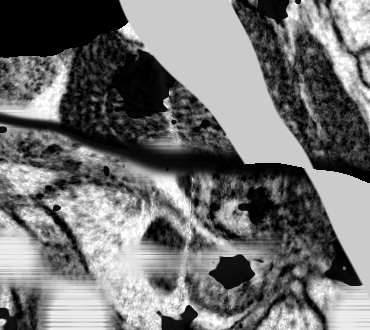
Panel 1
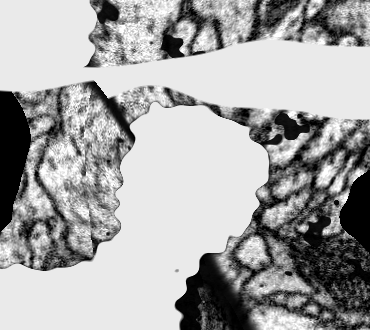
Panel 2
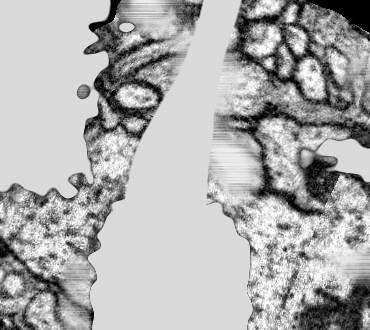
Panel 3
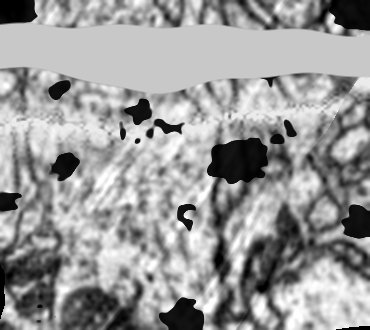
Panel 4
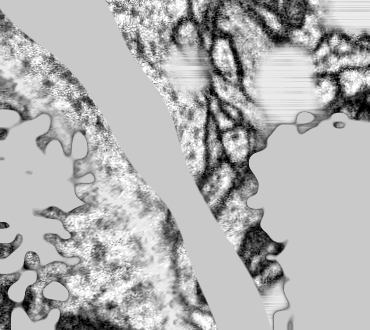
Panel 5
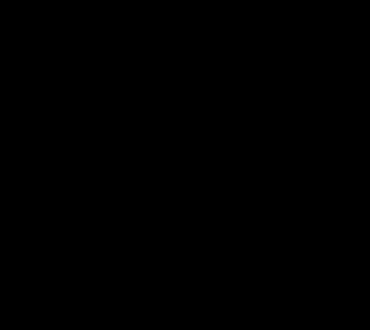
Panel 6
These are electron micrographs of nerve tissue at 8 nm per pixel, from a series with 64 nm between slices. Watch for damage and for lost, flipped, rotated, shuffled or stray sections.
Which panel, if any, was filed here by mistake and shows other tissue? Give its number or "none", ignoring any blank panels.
1

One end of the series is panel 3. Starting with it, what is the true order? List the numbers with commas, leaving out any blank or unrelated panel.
3, 4, 5, 2

